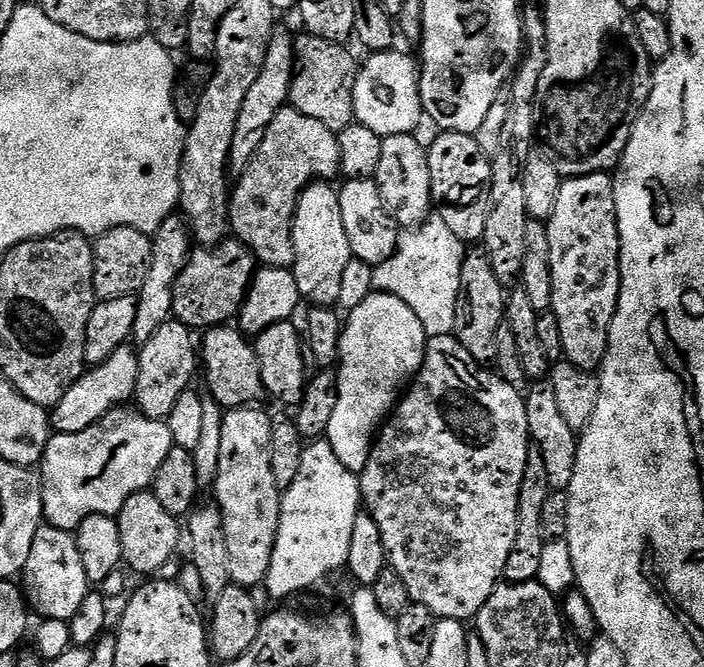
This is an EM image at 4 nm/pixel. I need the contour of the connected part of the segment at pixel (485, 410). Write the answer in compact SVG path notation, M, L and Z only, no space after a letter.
M455 335L431 337L424 346L423 366L386 423L379 429L366 466L363 472L359 473L362 504L372 515L374 522L378 522L378 530L382 533L382 546L386 546L388 555L388 568L396 572L398 578L402 578L406 590L410 590L413 604L426 606L426 610L430 610L433 616L439 619L465 622L471 621L480 613L482 606L486 606L490 594L494 594L494 590L501 583L506 570L506 558L510 558L510 550L514 546L518 522L518 494L522 486L522 474L526 474L529 451L530 437L521 389L510 386L495 371L470 358L467 350L456 341Z

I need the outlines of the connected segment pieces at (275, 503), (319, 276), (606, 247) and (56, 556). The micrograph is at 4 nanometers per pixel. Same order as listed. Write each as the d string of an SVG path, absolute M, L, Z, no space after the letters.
M249 406L247 408L229 408L222 415L222 443L218 449L218 474L214 485L214 503L222 514L222 526L226 530L226 554L228 555L228 565L230 566L230 578L232 584L242 588L252 588L256 584L263 584L266 574L270 570L270 558L276 549L276 539L278 538L278 526L280 525L280 497L282 490L274 482L274 469L270 466L270 426L272 416L264 413L260 406Z
M328 182L308 185L296 203L296 213L292 219L294 242L292 273L298 282L301 301L317 308L339 305L342 273L346 271L346 262L354 258L350 250L350 238L346 238L346 226L342 223L340 194L332 187L333 185Z
M607 172L569 176L558 190L554 214L547 220L552 267L552 307L562 334L564 360L582 370L595 373L608 353L608 335L620 297L620 231L616 221L614 180Z
M42 524L30 546L30 555L20 575L25 601L41 619L68 621L74 616L90 590L82 556L78 553L75 537L61 528Z

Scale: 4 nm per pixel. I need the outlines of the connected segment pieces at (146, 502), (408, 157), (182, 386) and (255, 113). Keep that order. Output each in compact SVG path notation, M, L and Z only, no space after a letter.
M151 490L130 494L130 498L126 498L126 506L122 506L120 515L115 519L122 534L123 563L144 576L140 578L152 578L163 573L165 566L177 555L176 551L179 548L181 551L181 521L158 503Z
M410 132L385 136L382 158L378 161L378 170L374 177L382 194L382 202L386 202L386 210L390 210L397 225L404 230L419 228L434 212L428 149L423 143L420 145L416 138Z
M178 319L167 320L154 333L150 342L138 348L138 382L134 397L135 407L150 418L167 421L170 410L174 410L174 402L189 391L192 375L198 372L198 340L190 329Z
M273 31L266 62L262 62L260 76L246 93L246 102L242 102L242 111L238 114L238 126L234 134L234 146L230 152L230 172L239 178L250 166L258 146L262 146L262 138L266 138L266 130L270 122L274 122L274 114L278 114L289 103L288 95L292 89L292 79L296 73L296 42L293 33Z

